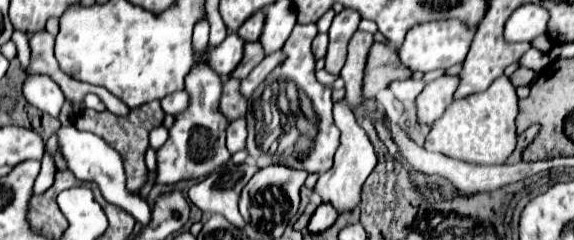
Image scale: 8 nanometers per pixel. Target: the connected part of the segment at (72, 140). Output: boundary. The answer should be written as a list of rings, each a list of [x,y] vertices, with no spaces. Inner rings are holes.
[[[74,125],[68,127],[60,127],[58,131],[58,139],[60,139],[60,149],[68,161],[70,171],[80,179],[80,181],[94,181],[100,185],[100,189],[104,191],[104,199],[120,209],[124,209],[126,213],[130,213],[136,221],[140,223],[148,223],[148,211],[150,205],[144,199],[142,193],[132,193],[126,189],[126,173],[124,173],[124,163],[120,153],[110,147],[104,139],[100,139],[94,133],[88,131],[78,131]]]

